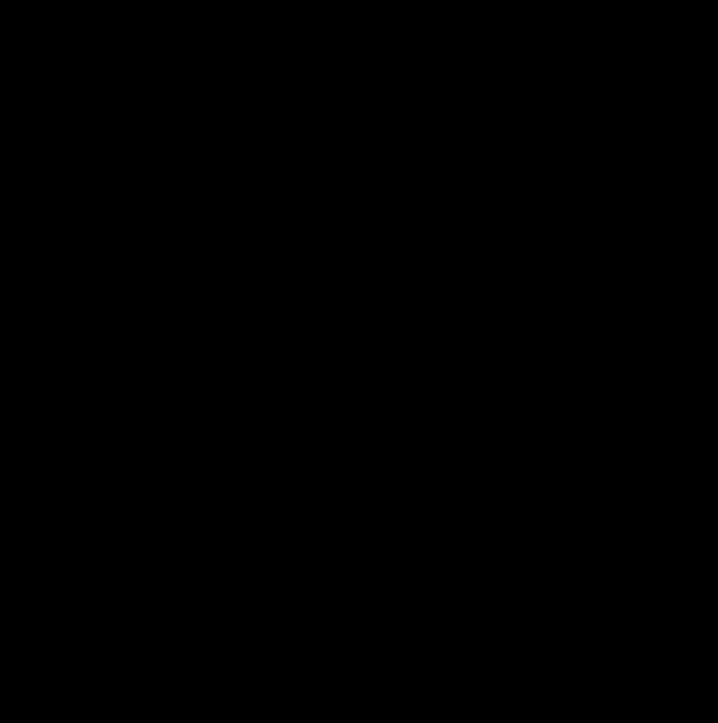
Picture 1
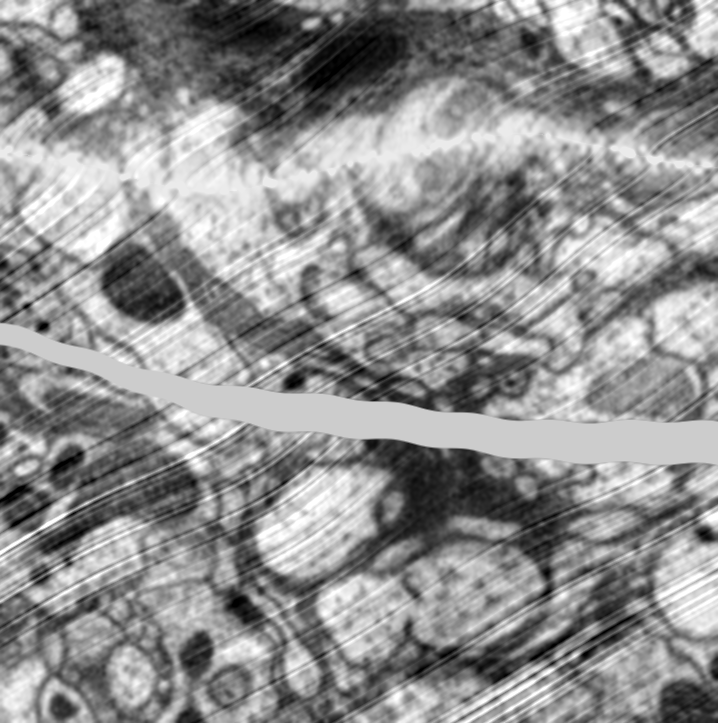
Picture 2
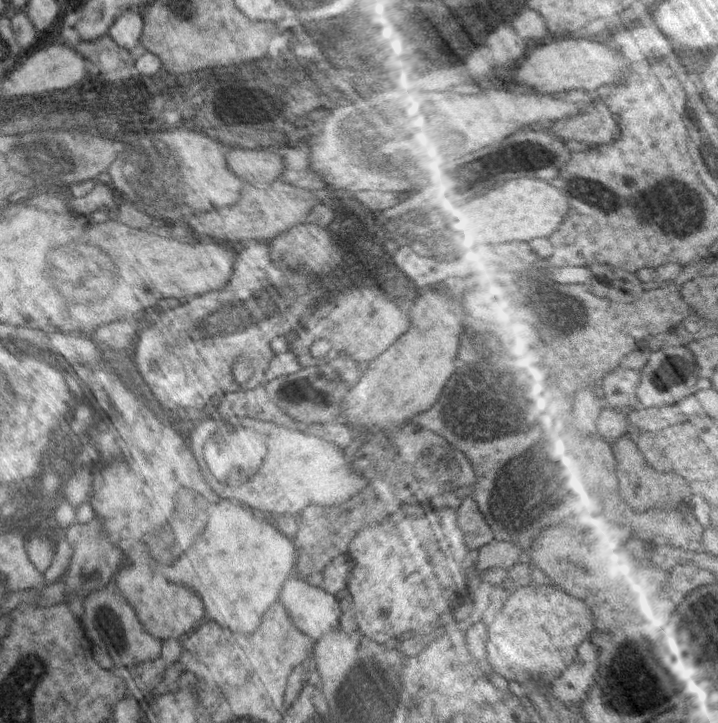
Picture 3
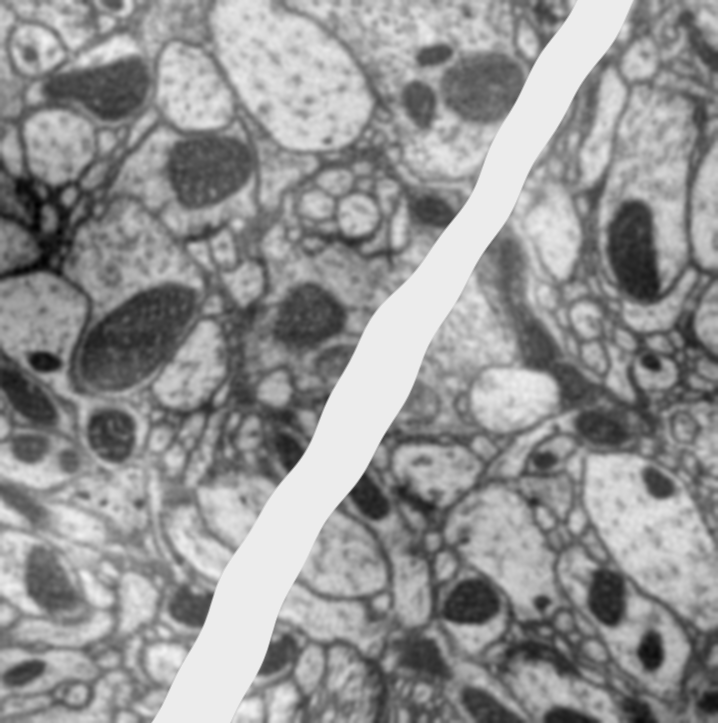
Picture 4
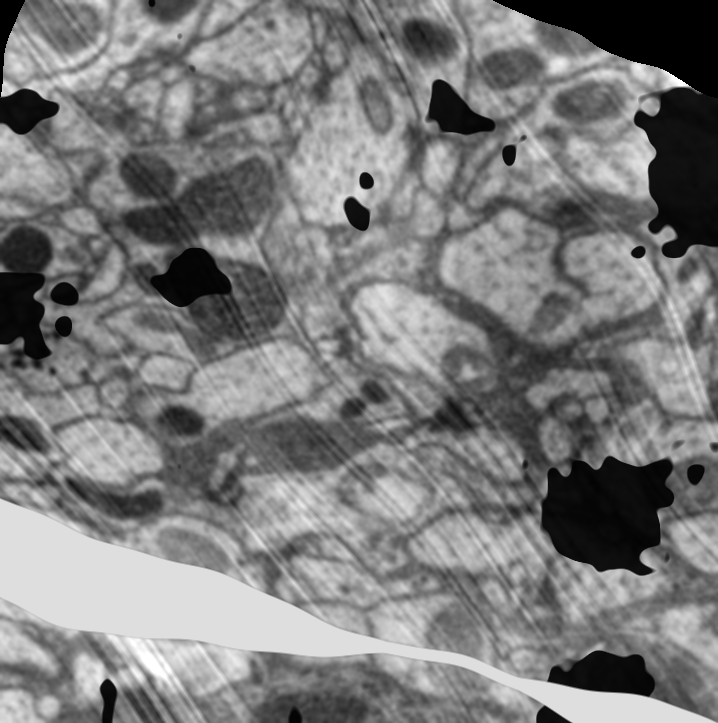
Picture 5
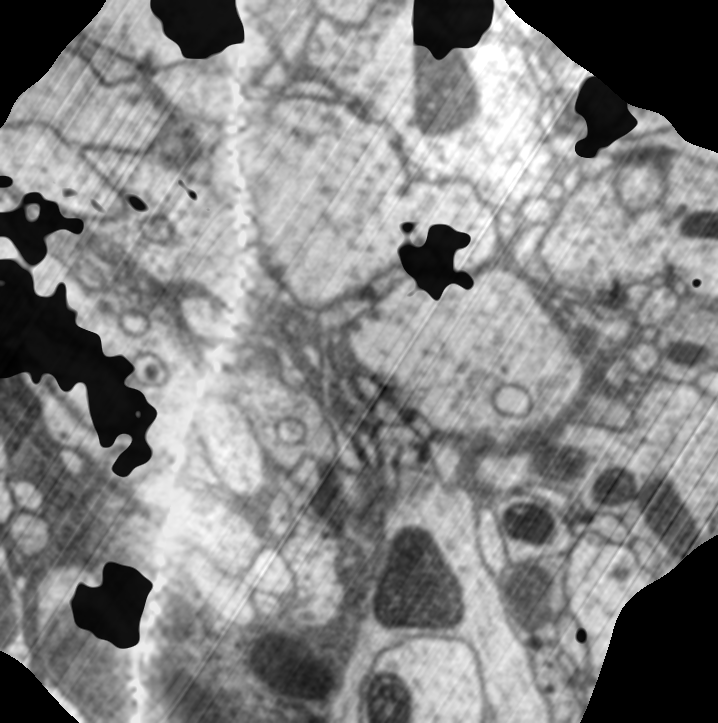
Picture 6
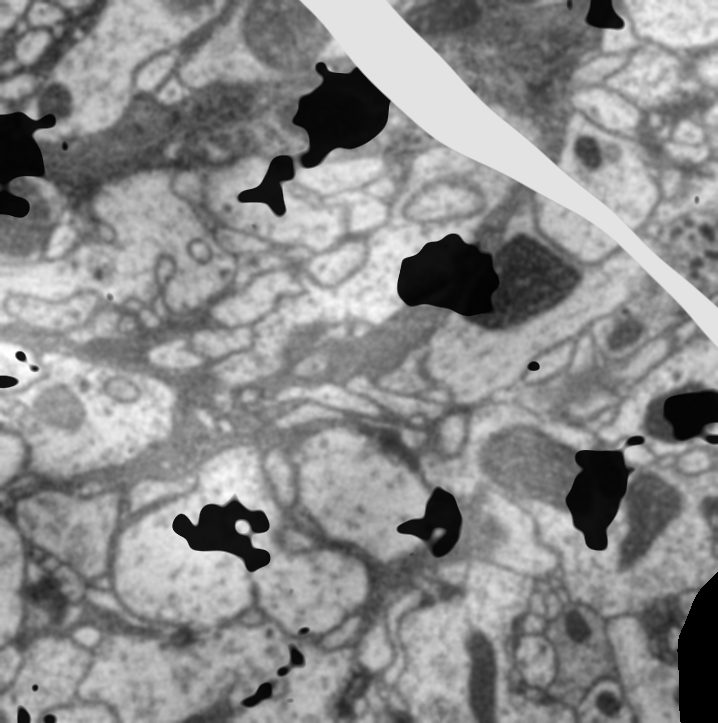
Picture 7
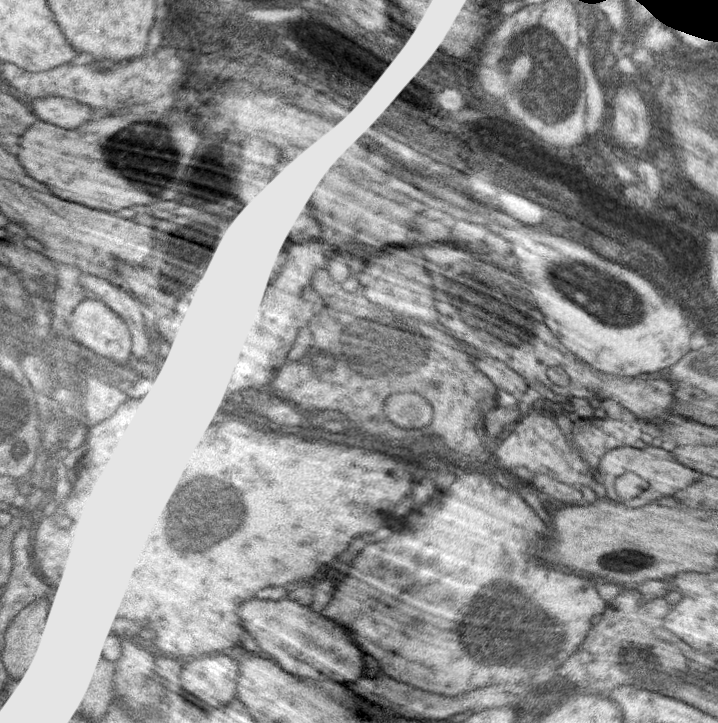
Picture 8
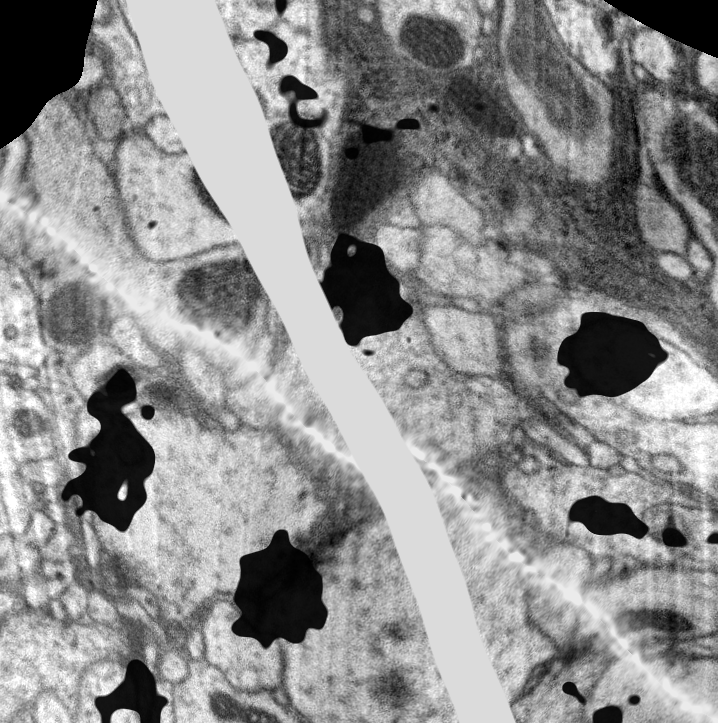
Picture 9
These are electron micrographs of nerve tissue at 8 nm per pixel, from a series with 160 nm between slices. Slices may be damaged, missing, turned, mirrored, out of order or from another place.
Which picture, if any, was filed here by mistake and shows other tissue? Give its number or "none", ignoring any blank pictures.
4

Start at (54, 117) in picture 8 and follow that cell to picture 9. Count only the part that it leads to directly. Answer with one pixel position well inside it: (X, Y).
(165, 133)

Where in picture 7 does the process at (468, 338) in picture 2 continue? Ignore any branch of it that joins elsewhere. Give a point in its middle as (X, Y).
(215, 343)

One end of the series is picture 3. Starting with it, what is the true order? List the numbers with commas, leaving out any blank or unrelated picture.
3, 5, 2, 7, 6, 9, 8

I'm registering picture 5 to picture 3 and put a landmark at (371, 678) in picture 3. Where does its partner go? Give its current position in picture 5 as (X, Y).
(419, 71)

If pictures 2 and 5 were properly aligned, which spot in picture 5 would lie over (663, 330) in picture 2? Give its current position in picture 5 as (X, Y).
(664, 526)

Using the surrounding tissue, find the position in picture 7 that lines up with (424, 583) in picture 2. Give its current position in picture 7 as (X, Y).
(224, 559)

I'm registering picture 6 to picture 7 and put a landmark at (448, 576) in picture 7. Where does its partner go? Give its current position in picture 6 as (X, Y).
(535, 311)

